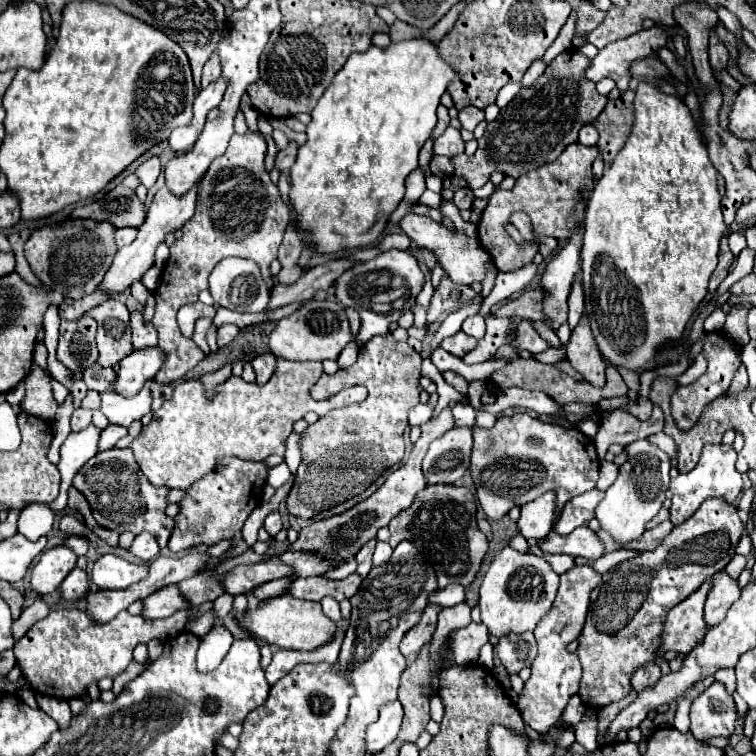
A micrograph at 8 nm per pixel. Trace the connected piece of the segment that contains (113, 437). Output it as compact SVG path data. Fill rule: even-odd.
M109 425L101 437L99 437L99 451L107 451L111 447L115 447L115 443L127 435L127 429L125 427L119 427L119 425Z

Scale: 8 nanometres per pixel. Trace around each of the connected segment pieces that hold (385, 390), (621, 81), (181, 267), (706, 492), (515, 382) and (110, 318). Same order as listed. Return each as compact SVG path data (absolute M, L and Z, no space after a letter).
M379 335L361 345L355 365L339 369L335 375L321 375L311 389L315 399L329 399L351 385L365 385L367 399L365 403L329 411L303 433L303 461L287 497L287 511L291 515L311 519L317 513L359 495L403 459L403 431L407 427L409 409L419 403L419 377L421 355L407 343L395 341L391 335Z
M655 25L651 29L629 35L627 39L613 41L599 51L599 55L587 67L585 77L595 83L603 77L611 77L617 83L619 91L625 93L631 81L631 63L657 55L659 49L667 47L667 37L667 31Z
M235 133L227 151L211 163L209 171L199 181L195 215L183 225L183 237L171 247L171 257L163 269L161 285L155 291L153 327L159 333L159 347L165 353L163 367L155 375L157 383L173 383L181 379L199 361L205 359L205 354L206 357L211 355L206 332L212 320L198 319L192 339L185 339L179 333L175 317L183 305L195 303L197 295L207 289L207 277L221 259L243 257L255 261L261 267L267 285L273 287L269 265L277 259L277 249L289 225L289 209L283 203L277 185L269 179L265 169L265 155L267 143L261 134Z
M707 445L703 447L701 459L697 463L697 467L691 473L685 475L677 475L675 479L671 479L671 487L669 491L673 493L673 505L671 505L671 523L673 525L681 525L683 521L687 521L705 499L709 497L719 497L725 499L729 505L733 505L739 497L739 493L743 491L743 481L741 481L741 473L735 469L735 459L737 453L733 451L731 445Z
M508 344L501 346L494 358L508 359L509 362L501 370L496 371L490 377L490 383L493 387L505 389L509 387L523 387L523 389L539 389L545 391L547 395L551 395L557 403L565 405L569 401L575 403L585 403L585 405L597 405L601 399L605 397L623 397L627 395L627 385L621 379L619 371L615 371L613 367L607 367L607 383L603 389L597 389L593 385L587 385L587 381L575 381L571 379L567 373L563 373L561 369L557 369L555 365L543 365L535 359L519 359L515 350Z
M109 299L109 301L93 307L88 313L99 323L99 327L97 327L97 347L99 347L97 363L103 367L117 365L133 349L127 307L117 299Z

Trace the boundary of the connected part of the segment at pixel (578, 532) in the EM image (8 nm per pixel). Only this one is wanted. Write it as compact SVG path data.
M585 525L577 527L567 537L561 537L555 531L551 531L547 539L539 543L539 547L547 553L567 553L571 557L585 557L589 561L595 561L605 555L605 547L601 539L597 537L595 531L591 531Z

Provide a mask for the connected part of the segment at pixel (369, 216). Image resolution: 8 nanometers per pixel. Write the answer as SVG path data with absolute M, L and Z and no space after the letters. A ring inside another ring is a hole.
M427 39L391 43L387 49L371 45L365 53L349 55L347 63L313 109L313 121L307 125L307 141L299 147L297 161L289 171L289 203L295 213L295 229L303 241L319 253L335 253L377 243L391 213L403 201L405 179L417 169L419 149L437 123L439 99L455 79L457 73L453 67L439 57L437 47Z

